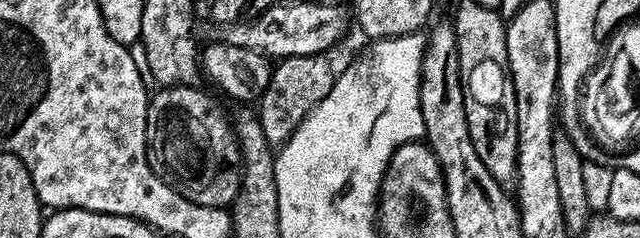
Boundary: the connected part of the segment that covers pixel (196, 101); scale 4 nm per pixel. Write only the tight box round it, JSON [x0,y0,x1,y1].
[147,85,243,208]

